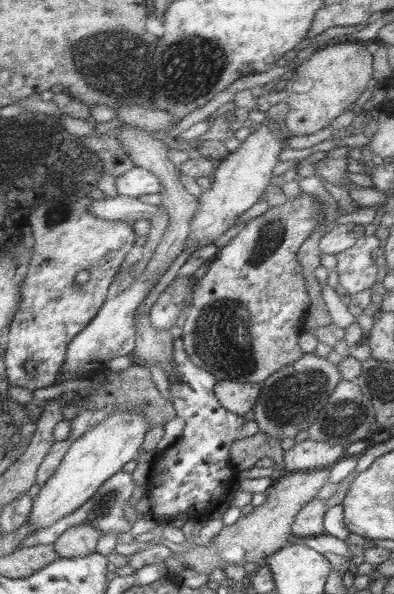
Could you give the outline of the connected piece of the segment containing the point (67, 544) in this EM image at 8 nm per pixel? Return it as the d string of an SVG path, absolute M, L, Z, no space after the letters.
M80 523L62 532L53 542L53 549L60 558L86 556L94 552L96 540L100 536L101 532L96 527L88 523Z

